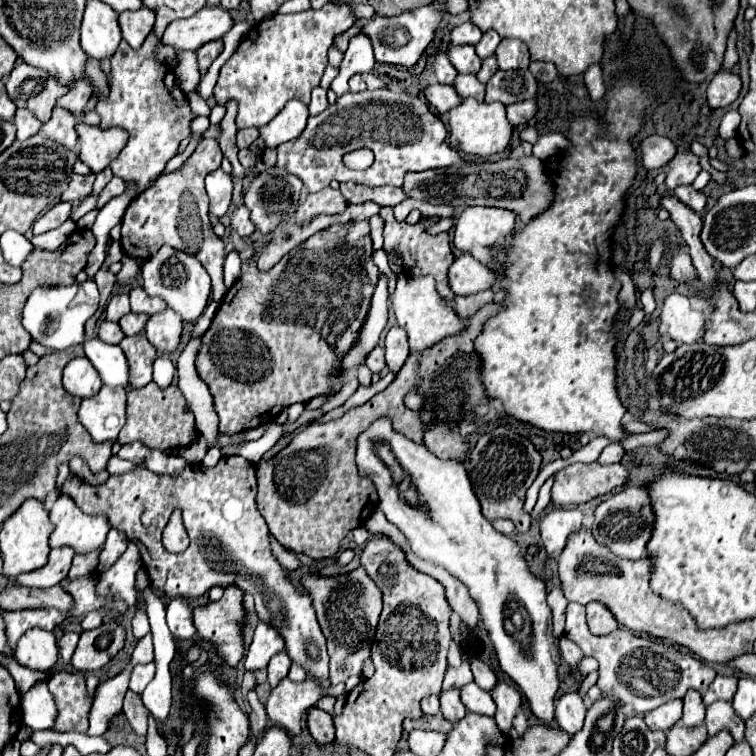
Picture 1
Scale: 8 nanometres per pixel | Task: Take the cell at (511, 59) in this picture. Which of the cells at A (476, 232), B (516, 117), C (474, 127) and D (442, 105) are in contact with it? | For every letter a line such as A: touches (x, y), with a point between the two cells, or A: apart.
A: apart
B: apart
C: apart
D: apart

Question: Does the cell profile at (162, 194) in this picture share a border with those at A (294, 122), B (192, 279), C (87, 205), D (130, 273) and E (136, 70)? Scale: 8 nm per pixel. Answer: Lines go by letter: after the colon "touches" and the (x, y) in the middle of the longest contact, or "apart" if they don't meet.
A: apart
B: touches (191, 255)
C: apart
D: touches (131, 256)
E: touches (150, 185)

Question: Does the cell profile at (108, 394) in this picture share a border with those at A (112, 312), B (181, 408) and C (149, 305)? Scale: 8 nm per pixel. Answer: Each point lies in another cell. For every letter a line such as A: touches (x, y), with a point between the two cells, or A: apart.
A: apart
B: touches (126, 415)
C: apart

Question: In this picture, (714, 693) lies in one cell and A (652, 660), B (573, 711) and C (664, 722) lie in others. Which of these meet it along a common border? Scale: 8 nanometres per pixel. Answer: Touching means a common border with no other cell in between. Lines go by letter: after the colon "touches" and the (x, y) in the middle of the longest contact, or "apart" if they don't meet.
A: touches (709, 684)
B: apart
C: apart

